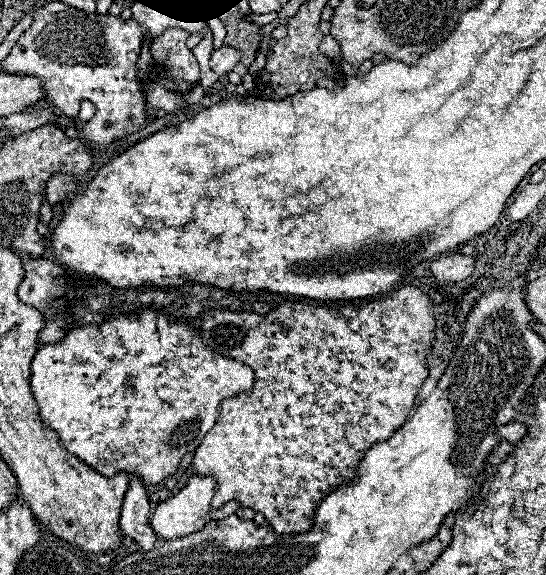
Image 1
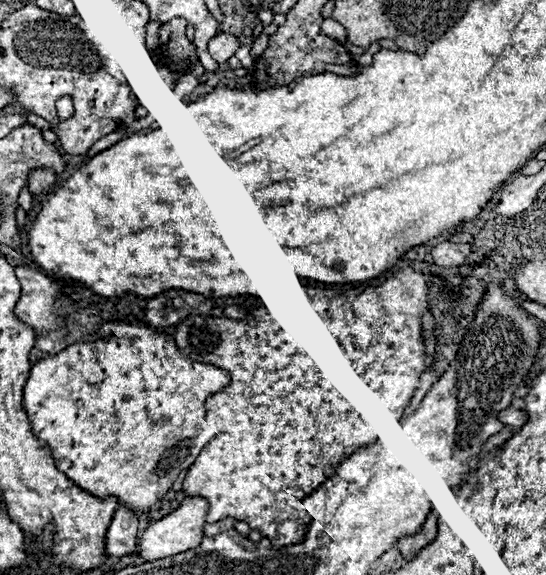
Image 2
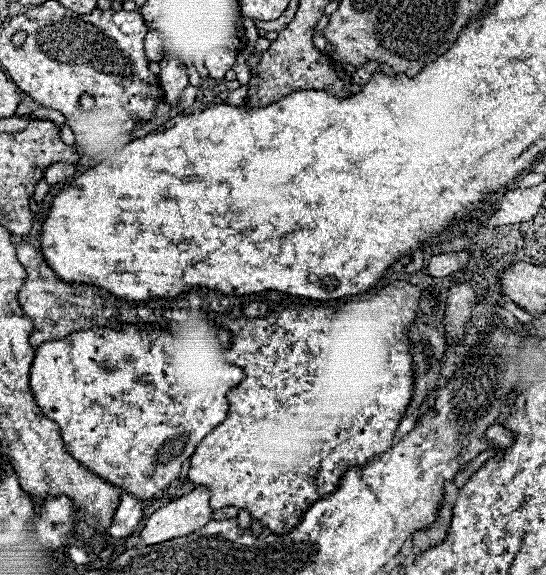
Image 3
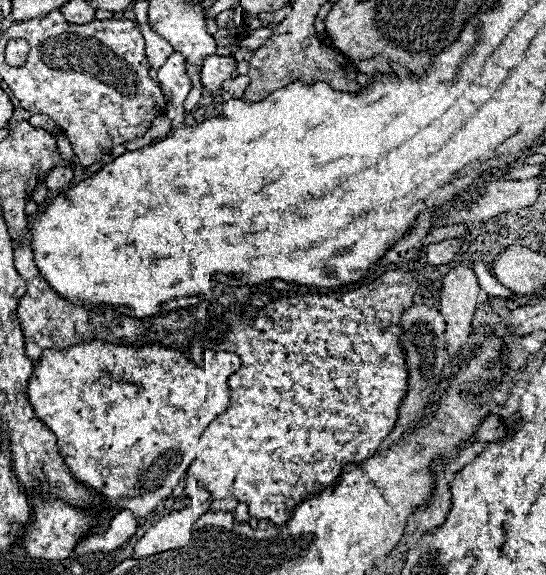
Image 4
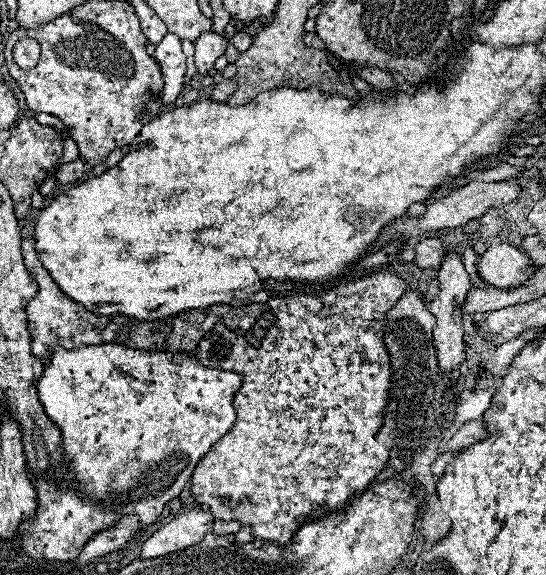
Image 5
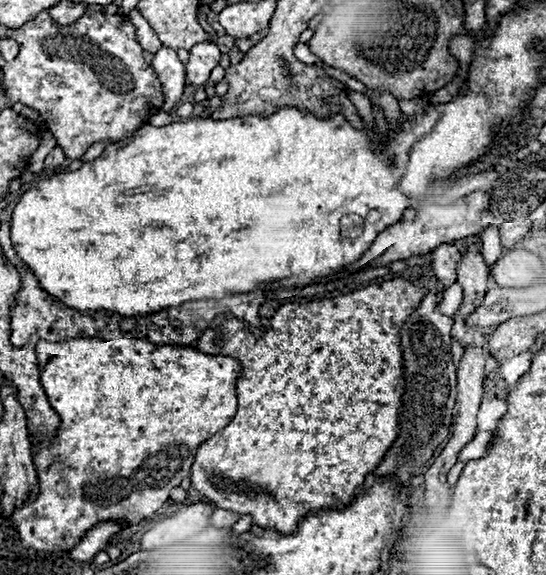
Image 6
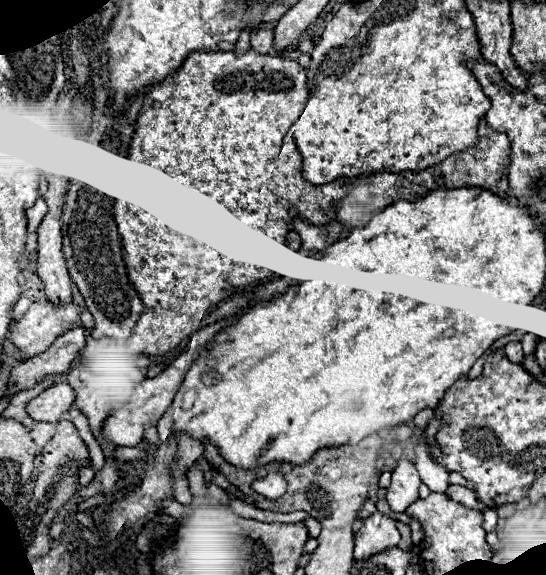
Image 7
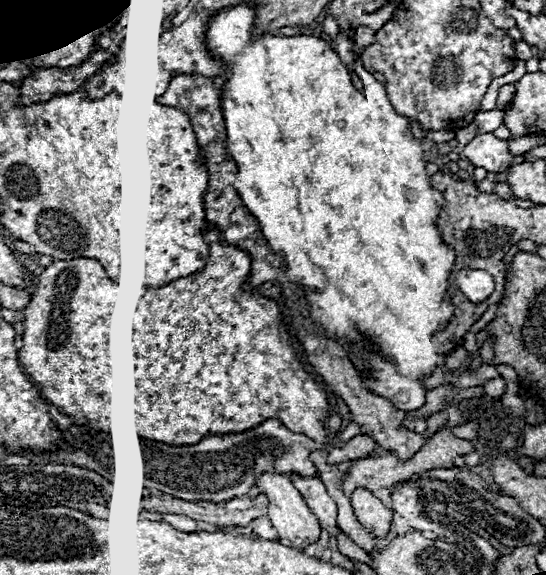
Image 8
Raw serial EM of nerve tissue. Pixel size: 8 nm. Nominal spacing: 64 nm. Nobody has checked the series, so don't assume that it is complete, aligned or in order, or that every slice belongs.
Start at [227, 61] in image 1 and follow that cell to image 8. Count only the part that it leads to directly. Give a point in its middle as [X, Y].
[494, 156]

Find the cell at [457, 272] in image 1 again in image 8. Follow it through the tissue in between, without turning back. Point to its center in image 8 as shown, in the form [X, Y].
[360, 447]

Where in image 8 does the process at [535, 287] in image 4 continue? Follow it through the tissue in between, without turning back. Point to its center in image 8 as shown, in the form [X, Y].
[369, 513]

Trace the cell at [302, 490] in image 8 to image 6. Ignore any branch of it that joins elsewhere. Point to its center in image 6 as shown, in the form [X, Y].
[500, 303]

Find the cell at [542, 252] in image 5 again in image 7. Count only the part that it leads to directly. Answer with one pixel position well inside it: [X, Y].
[15, 410]

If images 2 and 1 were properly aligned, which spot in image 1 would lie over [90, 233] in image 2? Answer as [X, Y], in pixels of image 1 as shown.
[109, 231]

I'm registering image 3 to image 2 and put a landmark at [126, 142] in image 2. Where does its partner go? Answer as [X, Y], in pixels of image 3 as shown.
[145, 140]

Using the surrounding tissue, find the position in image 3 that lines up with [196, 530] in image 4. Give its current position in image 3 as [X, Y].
[195, 540]

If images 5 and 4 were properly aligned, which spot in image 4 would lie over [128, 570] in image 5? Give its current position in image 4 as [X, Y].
[119, 571]

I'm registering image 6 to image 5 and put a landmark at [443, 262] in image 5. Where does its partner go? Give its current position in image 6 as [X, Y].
[462, 269]

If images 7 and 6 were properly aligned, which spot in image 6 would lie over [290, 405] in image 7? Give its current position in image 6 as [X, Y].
[283, 174]

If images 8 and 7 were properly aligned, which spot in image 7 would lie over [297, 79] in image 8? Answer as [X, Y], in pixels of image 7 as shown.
[507, 262]

